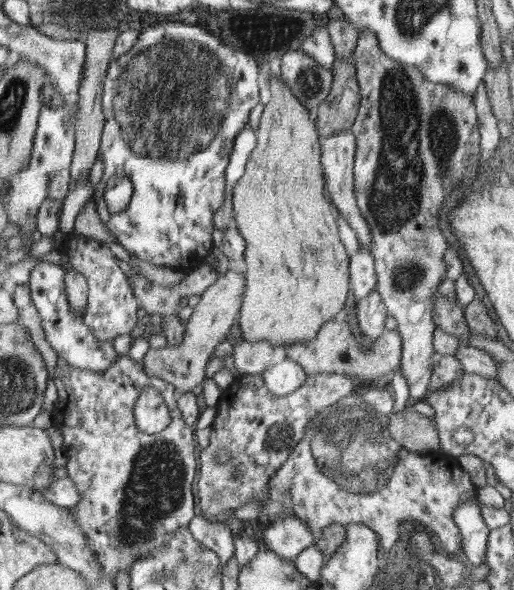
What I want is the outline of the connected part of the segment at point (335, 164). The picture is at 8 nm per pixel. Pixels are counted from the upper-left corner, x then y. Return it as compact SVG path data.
M351 129L334 133L320 142L321 144L321 164L325 177L325 189L330 193L333 204L340 211L350 227L356 231L360 248L372 251L371 231L367 221L364 221L358 206L356 205L356 194L354 189L353 167L355 164L355 135Z

